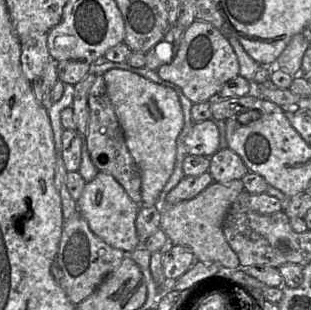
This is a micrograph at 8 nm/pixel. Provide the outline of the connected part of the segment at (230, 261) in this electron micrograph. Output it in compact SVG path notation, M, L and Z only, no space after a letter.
M241 180L212 182L193 199L174 205L160 205L160 229L166 234L168 244L189 248L196 261L218 263L222 268L239 268L238 257L224 237L223 221L229 208L243 191L244 186Z

